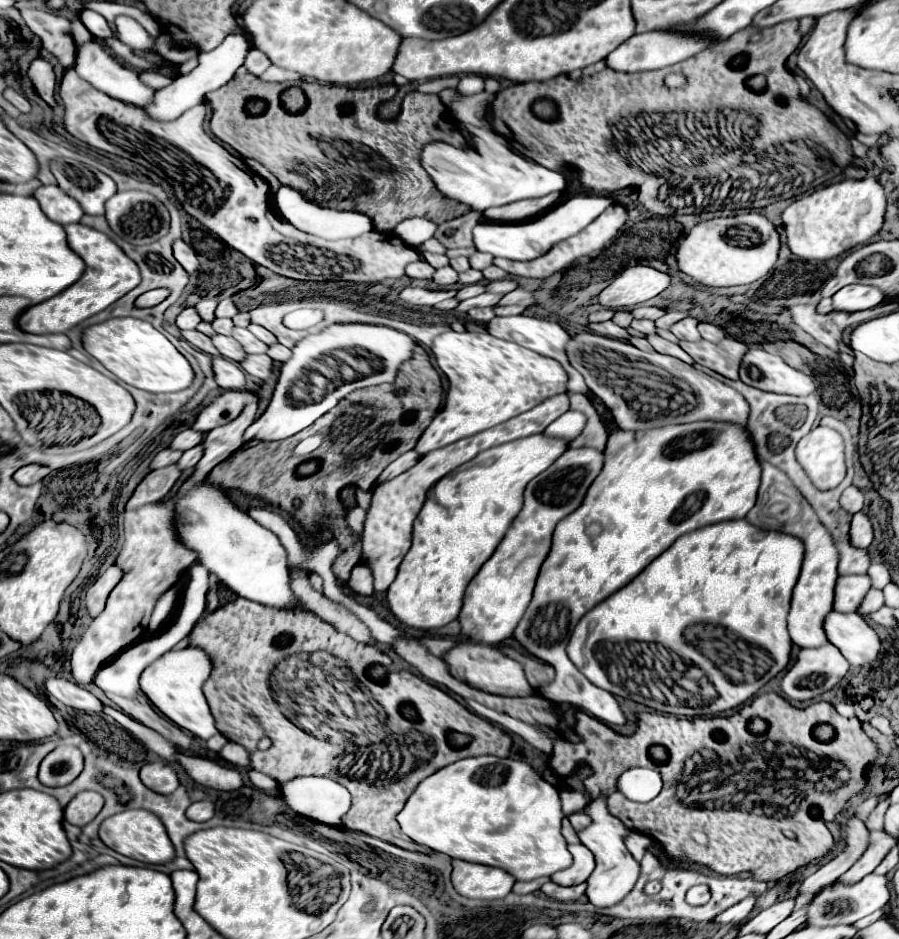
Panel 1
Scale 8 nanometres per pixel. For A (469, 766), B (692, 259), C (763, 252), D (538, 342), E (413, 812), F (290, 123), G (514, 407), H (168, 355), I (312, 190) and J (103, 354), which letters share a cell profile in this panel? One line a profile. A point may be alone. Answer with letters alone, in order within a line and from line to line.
A E
B C
D
F I
G
H J

